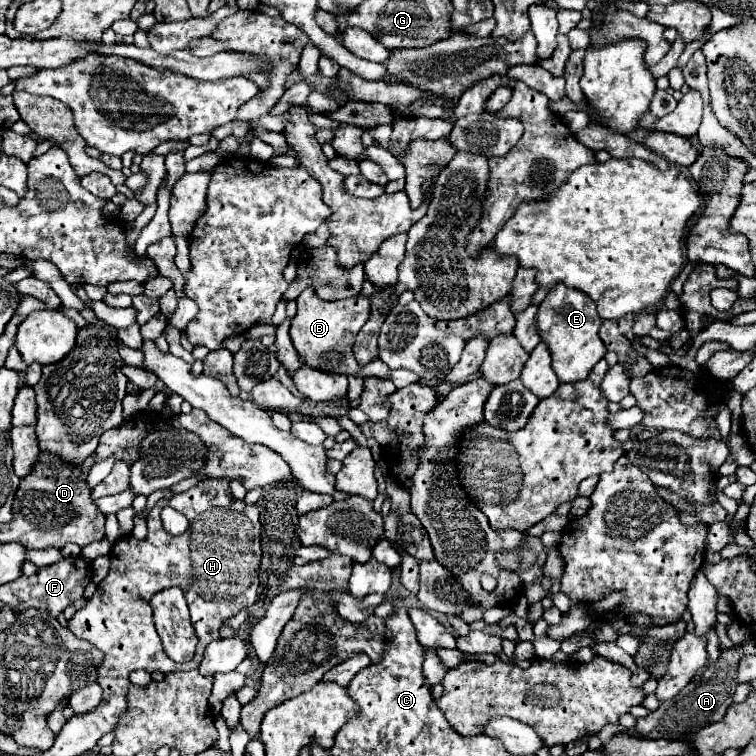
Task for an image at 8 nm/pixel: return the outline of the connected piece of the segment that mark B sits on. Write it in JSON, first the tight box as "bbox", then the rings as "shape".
{"bbox":[291,287,419,387],"shape":[[[307,287],[297,297],[297,315],[291,319],[291,341],[301,357],[303,363],[307,363],[313,369],[321,369],[327,373],[343,373],[361,378],[375,376],[391,379],[395,387],[407,387],[411,383],[419,383],[419,375],[407,369],[389,369],[381,359],[371,361],[364,368],[357,365],[355,359],[347,359],[351,353],[351,347],[355,343],[355,335],[363,327],[363,323],[369,317],[369,299],[367,297],[351,297],[343,301],[323,301],[317,297],[317,293]]]}

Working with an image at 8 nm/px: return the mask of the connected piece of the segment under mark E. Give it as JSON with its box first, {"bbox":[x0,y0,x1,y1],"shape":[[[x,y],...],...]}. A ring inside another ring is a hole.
{"bbox":[537,283,605,383],"shape":[[[557,283],[545,301],[539,305],[537,313],[537,329],[541,339],[549,345],[553,357],[553,371],[561,383],[573,383],[587,379],[593,365],[603,359],[605,345],[599,337],[599,325],[603,319],[597,315],[597,303],[591,301],[583,291],[571,289],[563,283]]]}

